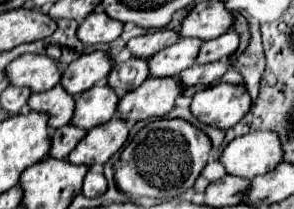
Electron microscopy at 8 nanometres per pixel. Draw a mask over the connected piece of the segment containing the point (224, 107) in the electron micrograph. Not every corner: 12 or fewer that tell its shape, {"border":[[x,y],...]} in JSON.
{"border":[[219,83],[193,95],[191,113],[229,129],[253,101],[245,85]]}

